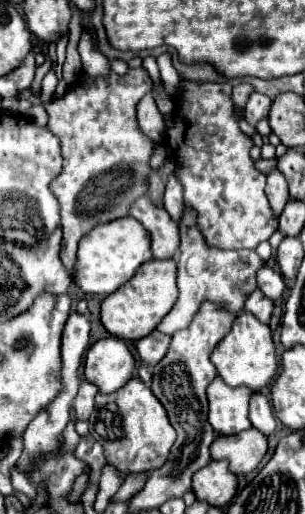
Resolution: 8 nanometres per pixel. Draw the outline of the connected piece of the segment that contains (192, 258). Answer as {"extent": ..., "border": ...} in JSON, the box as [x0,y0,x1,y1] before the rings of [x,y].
{"extent":[156,207,264,335],"border":[[[184,207],[184,217],[180,223],[180,259],[178,259],[178,301],[170,309],[170,313],[156,327],[160,333],[174,335],[178,329],[190,325],[194,313],[200,303],[210,299],[214,303],[226,305],[226,309],[240,313],[246,297],[256,289],[256,271],[264,261],[256,255],[256,251],[218,251],[210,249],[196,227],[194,211]]]}

